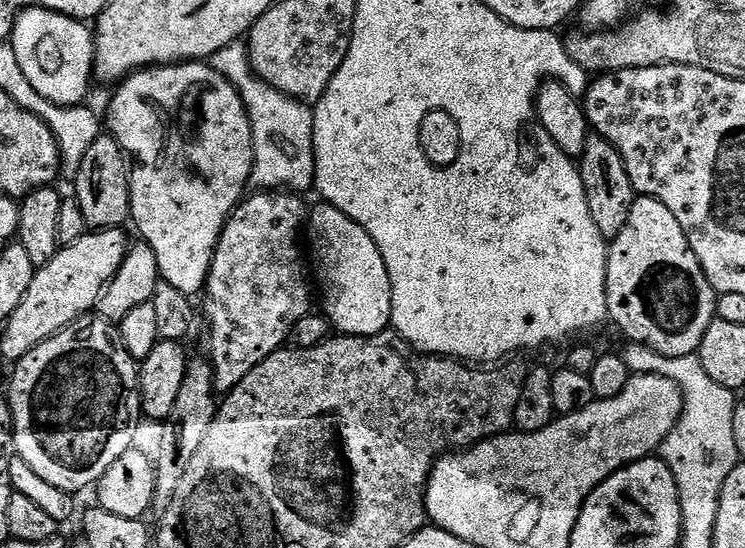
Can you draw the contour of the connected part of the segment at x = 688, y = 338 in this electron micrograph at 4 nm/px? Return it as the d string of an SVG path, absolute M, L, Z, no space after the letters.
M637 196L636 201L632 204L632 209L630 210L630 218L626 218L626 227L622 230L622 234L618 234L616 240L611 241L608 249L608 265L606 266L606 302L608 303L608 320L611 321L611 323L616 323L634 343L649 344L649 346L660 355L660 358L690 356L699 353L702 334L706 334L710 322L716 319L717 295L718 293L710 286L710 282L706 278L706 274L702 270L702 266L698 262L694 250L690 250L690 242L686 238L682 226L678 226L678 218L674 218L674 214L670 214L670 210L666 210L666 206L662 206L662 202L658 202L649 196Z

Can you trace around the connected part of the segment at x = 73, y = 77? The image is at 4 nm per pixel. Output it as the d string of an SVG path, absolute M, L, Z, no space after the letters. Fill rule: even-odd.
M25 8L16 18L10 43L30 86L58 106L74 108L85 103L88 87L94 84L96 41L85 21L75 20L45 8Z

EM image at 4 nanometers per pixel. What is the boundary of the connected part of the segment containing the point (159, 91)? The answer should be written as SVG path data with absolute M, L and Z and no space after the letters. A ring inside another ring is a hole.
M204 62L161 64L137 70L127 77L116 90L117 92L112 96L112 105L108 108L106 128L110 135L122 146L122 150L134 161L130 168L132 178L131 223L133 225L136 223L136 228L140 231L139 239L148 243L154 250L154 254L158 258L161 281L176 287L177 290L182 290L182 294L195 297L205 291L212 259L216 253L216 243L220 240L220 235L224 227L227 226L228 219L236 211L237 204L245 199L246 191L244 192L244 187L247 189L252 179L252 164L256 159L254 158L254 146L252 145L252 127L248 121L246 110L242 106L242 98L238 94L238 90L234 90L234 86L230 86L230 82L226 82L226 78L222 78L222 74L218 74Z

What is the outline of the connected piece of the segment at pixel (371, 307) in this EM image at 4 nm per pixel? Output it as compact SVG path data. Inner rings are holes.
M323 202L317 205L306 221L306 240L312 243L316 255L314 280L320 283L324 295L323 315L337 333L345 336L373 336L385 331L392 323L392 287L374 238L342 210Z

